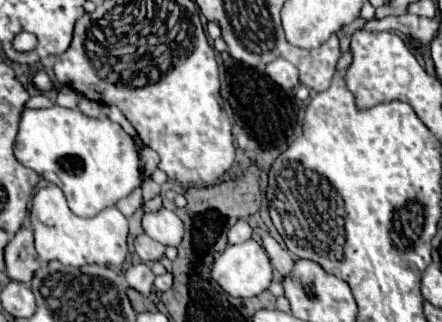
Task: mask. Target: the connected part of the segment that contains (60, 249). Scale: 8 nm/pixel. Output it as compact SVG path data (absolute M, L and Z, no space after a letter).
M48 184L46 188L38 190L32 200L30 220L34 226L36 238L36 252L38 258L50 262L58 260L66 266L84 266L84 264L106 264L106 266L120 266L126 260L128 246L128 220L118 208L104 208L100 214L92 218L76 216L68 204L60 188Z

